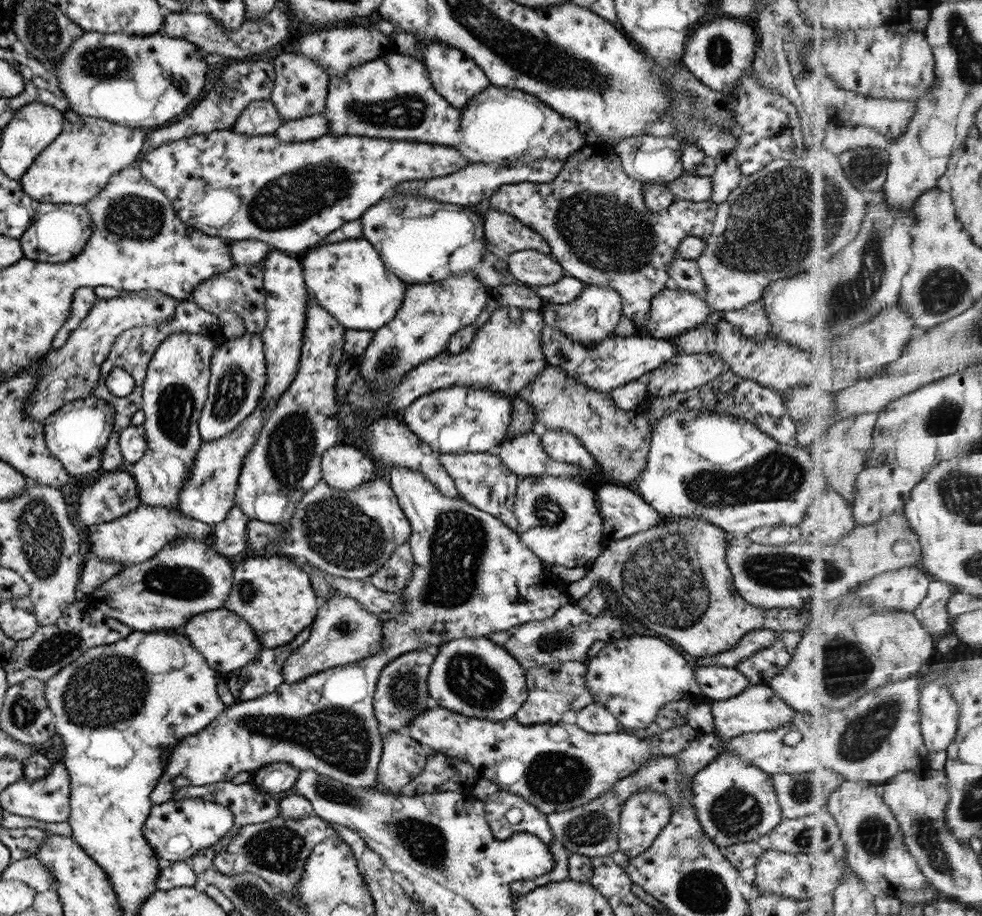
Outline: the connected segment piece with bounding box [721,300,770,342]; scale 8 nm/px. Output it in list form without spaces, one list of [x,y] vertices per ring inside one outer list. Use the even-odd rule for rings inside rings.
[[[755,301],[736,311],[721,312],[722,319],[727,321],[740,335],[762,341],[770,332],[762,302]]]

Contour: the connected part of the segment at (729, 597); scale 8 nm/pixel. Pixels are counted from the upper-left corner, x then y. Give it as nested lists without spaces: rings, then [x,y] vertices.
[[[681,516],[679,520],[677,520],[677,532],[675,532],[675,522],[671,524],[665,522],[661,530],[659,530],[659,525],[655,525],[617,541],[606,541],[602,552],[589,566],[586,575],[581,580],[567,584],[568,596],[577,602],[593,587],[613,592],[619,598],[619,602],[645,628],[665,636],[673,644],[677,644],[685,654],[695,656],[695,658],[707,658],[729,651],[744,634],[757,629],[774,630],[778,633],[803,632],[805,624],[810,622],[809,607],[801,609],[757,608],[747,604],[734,591],[732,576],[724,561],[725,550],[727,550],[726,536],[723,534],[725,530],[713,526],[700,516],[691,518]]]

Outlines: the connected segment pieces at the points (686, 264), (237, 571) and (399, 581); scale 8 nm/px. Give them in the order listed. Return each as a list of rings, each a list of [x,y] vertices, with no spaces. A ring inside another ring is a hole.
[[[677,255],[667,269],[668,280],[665,286],[668,289],[681,289],[700,294],[706,289],[702,282],[698,266],[695,261],[683,260]]]
[[[279,554],[247,557],[238,562],[232,574],[233,588],[223,607],[233,610],[251,626],[263,648],[272,649],[291,642],[298,632],[313,622],[319,599],[311,588],[309,574],[295,566],[289,557]]]
[[[403,543],[393,550],[393,555],[383,566],[368,576],[369,582],[383,592],[399,594],[406,587],[413,567],[410,547]]]

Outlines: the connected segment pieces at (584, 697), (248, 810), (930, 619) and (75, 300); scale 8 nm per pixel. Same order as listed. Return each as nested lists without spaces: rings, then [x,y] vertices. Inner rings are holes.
[[[565,661],[530,668],[524,673],[527,688],[526,699],[514,714],[521,724],[557,723],[569,710],[578,711],[592,703],[592,696],[583,686],[587,667],[585,662]]]
[[[221,781],[216,783],[204,784],[203,786],[180,786],[179,788],[176,788],[174,790],[174,793],[171,795],[171,799],[173,800],[183,800],[185,798],[195,797],[220,804],[231,813],[233,819],[232,827],[228,830],[228,833],[226,834],[227,838],[221,837],[220,844],[223,844],[223,842],[225,842],[225,839],[228,839],[233,836],[233,834],[236,833],[241,827],[257,824],[260,822],[267,822],[267,820],[278,816],[278,801],[273,800],[273,798],[271,798],[269,794],[256,790],[256,787],[252,785],[251,782],[243,784],[233,784],[230,781]]]
[[[933,580],[925,600],[914,611],[916,617],[932,633],[933,640],[937,643],[952,628],[948,602],[954,594],[955,586],[940,580]]]
[[[79,286],[74,290],[67,318],[57,334],[53,336],[53,342],[51,343],[53,350],[65,344],[69,334],[86,316],[96,299],[93,288],[89,288],[89,286]]]

